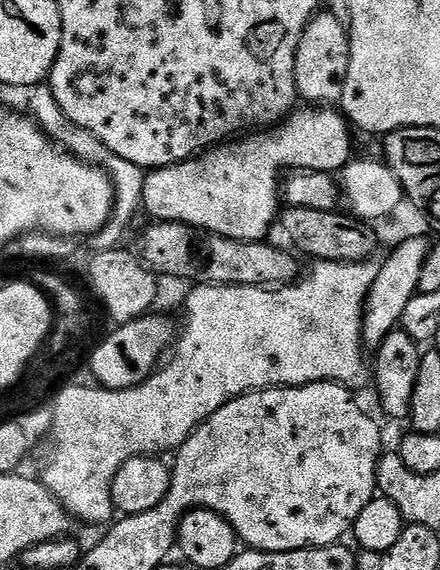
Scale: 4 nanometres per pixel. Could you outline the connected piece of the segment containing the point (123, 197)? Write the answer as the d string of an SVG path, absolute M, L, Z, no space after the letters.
M37 85L31 88L29 95L32 96L28 99L27 114L35 119L53 143L63 147L69 155L75 155L77 159L82 159L84 162L91 163L108 172L114 188L112 216L108 218L108 224L101 231L87 236L86 243L92 246L93 252L117 250L123 244L120 242L123 241L124 234L127 233L128 226L131 225L132 218L136 215L136 210L138 212L141 210L145 172L138 165L130 165L130 161L122 161L122 157L110 153L110 149L106 149L106 145L102 145L102 141L98 141L98 137L94 137L94 133L86 133L86 129L74 125L74 121L70 121L70 117L66 117L66 113L62 113L62 105L58 105L58 101L54 101L51 87Z

